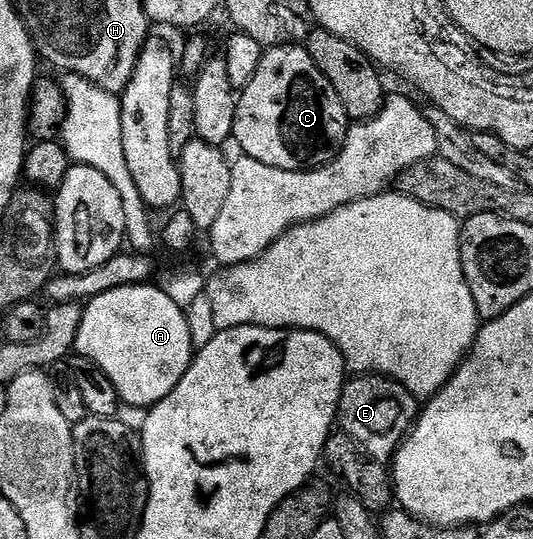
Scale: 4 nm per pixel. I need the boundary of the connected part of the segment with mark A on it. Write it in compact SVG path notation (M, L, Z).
M138 285L136 287L120 287L111 289L111 293L103 293L99 297L88 300L81 312L81 324L77 334L76 354L89 359L115 385L117 398L126 407L142 407L148 409L153 407L187 373L187 369L193 363L195 346L192 341L191 329L188 328L188 317L186 308L175 305L171 297L160 286Z

